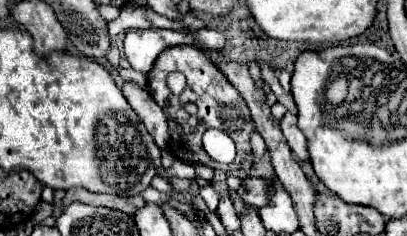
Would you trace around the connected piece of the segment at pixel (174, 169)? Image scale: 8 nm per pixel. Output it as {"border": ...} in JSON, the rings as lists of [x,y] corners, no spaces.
{"border":[[[175,160],[172,166],[165,170],[163,167],[158,169],[157,175],[171,179],[173,177],[182,179],[193,179],[196,177],[195,170],[192,164],[188,162],[182,162],[182,160]]]}

